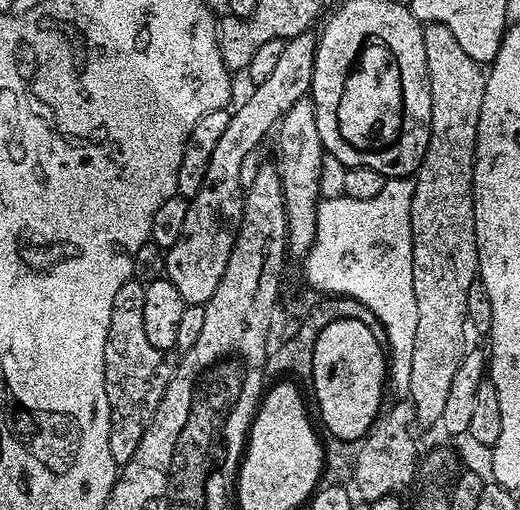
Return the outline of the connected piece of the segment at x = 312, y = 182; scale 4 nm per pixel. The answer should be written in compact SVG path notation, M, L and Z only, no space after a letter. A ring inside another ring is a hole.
M306 96L284 113L278 123L280 158L278 169L284 189L284 207L288 213L286 250L289 255L303 256L314 244L316 235L316 208L320 197L320 169L326 151L318 136L318 120L311 97Z

